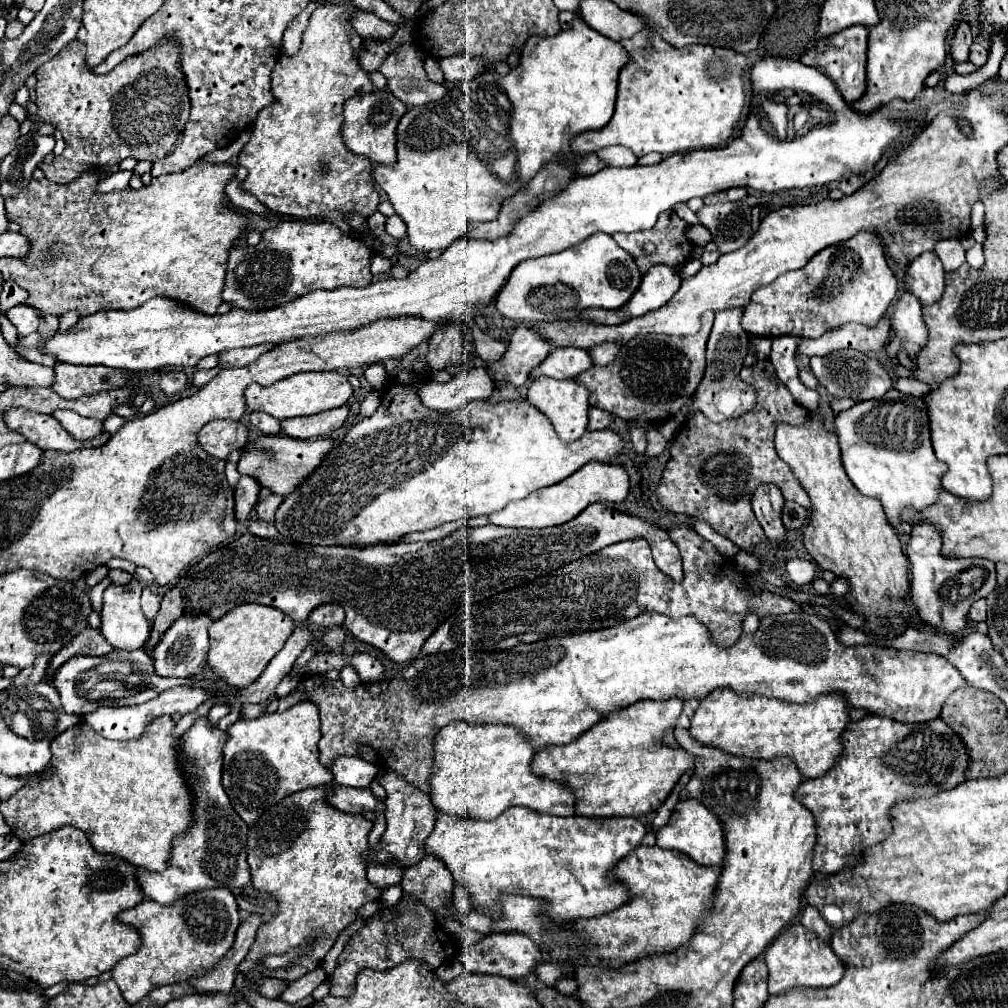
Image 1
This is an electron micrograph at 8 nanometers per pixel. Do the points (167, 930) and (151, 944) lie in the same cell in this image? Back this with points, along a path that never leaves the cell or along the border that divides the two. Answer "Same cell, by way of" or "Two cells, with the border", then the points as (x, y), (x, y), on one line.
Same cell, by way of (150, 942)

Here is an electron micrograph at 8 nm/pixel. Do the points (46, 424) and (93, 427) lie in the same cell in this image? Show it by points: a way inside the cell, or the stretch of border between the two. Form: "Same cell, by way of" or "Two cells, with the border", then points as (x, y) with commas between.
Two cells, with the border (53, 414), (60, 422), (60, 425), (78, 441), (92, 440), (105, 432)

